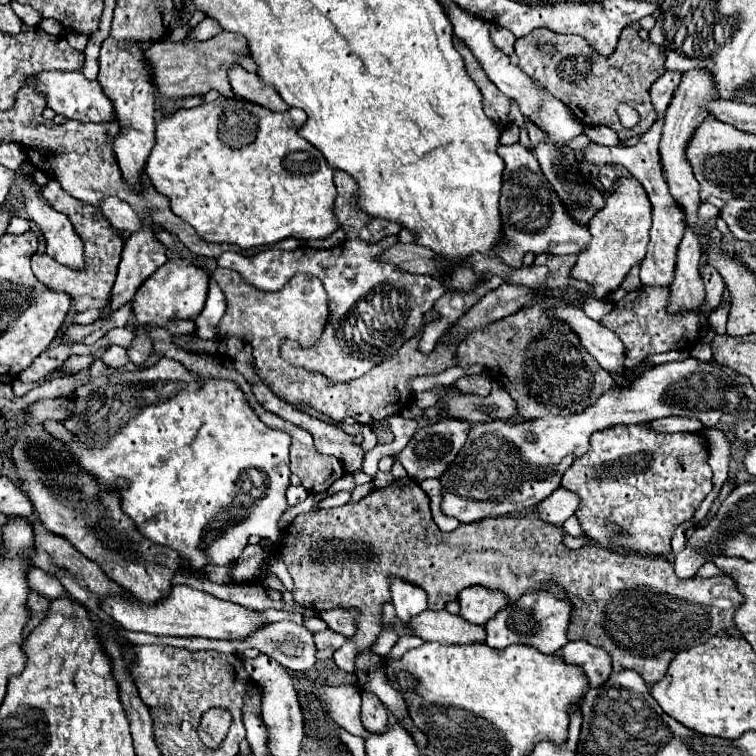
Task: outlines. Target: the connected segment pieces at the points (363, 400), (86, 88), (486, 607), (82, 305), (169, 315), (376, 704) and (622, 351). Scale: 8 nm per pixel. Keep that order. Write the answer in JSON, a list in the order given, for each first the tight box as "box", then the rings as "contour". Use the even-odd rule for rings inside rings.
[{"box":[214,267,454,425],"contour":[[[222,267],[214,271],[214,281],[220,285],[228,301],[226,313],[218,323],[218,339],[224,341],[228,337],[238,337],[250,343],[260,377],[270,383],[272,391],[280,399],[290,403],[308,403],[316,411],[326,413],[336,421],[352,417],[358,423],[372,425],[388,415],[400,413],[404,403],[412,397],[412,391],[408,387],[410,377],[436,375],[454,365],[454,345],[442,339],[430,355],[422,355],[416,349],[420,339],[418,335],[414,337],[414,341],[402,345],[402,349],[398,349],[398,353],[390,361],[384,361],[384,365],[376,365],[364,377],[346,383],[330,383],[330,379],[322,373],[296,367],[280,355],[280,341],[284,339],[294,339],[300,343],[300,347],[310,347],[322,335],[328,317],[328,301],[318,277],[298,273],[280,291],[274,293],[260,293],[256,289],[250,289],[250,285],[246,285],[242,277],[238,277],[238,273]]]},{"box":[24,71,114,123],"contour":[[[42,71],[24,81],[24,85],[34,87],[46,97],[46,103],[50,109],[56,113],[68,117],[68,119],[78,119],[78,121],[94,121],[102,123],[108,119],[114,119],[114,109],[110,99],[102,93],[102,87],[98,81],[88,81],[80,71]]]},{"box":[458,585,508,625],"contour":[[[474,585],[462,589],[462,593],[458,595],[458,603],[462,607],[460,609],[462,619],[474,625],[486,625],[490,617],[494,617],[500,609],[508,605],[508,599],[506,593],[502,591],[490,591],[488,587]]]},{"box":[31,179,122,311],"contour":[[[52,179],[42,187],[42,197],[56,209],[62,211],[70,223],[74,225],[76,233],[84,241],[84,267],[82,269],[68,269],[66,265],[60,265],[56,260],[47,254],[36,253],[31,258],[31,268],[38,281],[42,281],[46,287],[54,291],[68,293],[76,305],[78,311],[88,311],[88,309],[110,309],[110,293],[116,281],[118,273],[118,263],[120,263],[120,253],[122,253],[122,239],[120,235],[112,229],[112,225],[106,221],[102,211],[94,205],[88,205],[84,201],[74,199],[60,187],[56,179]]]},{"box":[128,257,210,365],"contour":[[[176,257],[176,259],[166,261],[156,273],[152,273],[140,285],[140,289],[136,291],[134,303],[132,303],[134,305],[134,325],[138,327],[138,337],[136,337],[134,345],[128,349],[130,361],[142,365],[152,351],[152,343],[144,331],[146,325],[164,327],[164,323],[170,319],[196,319],[200,315],[204,301],[206,301],[206,293],[208,293],[208,281],[210,281],[210,277],[202,267],[198,267],[196,263],[192,263],[188,259]]]},{"box":[362,691,388,733],"contour":[[[362,691],[362,725],[370,733],[384,733],[388,729],[388,709],[382,705],[382,701],[370,693]]]},{"box":[550,307,626,377],"contour":[[[554,307],[550,309],[560,321],[568,321],[568,325],[578,333],[586,351],[612,375],[624,377],[624,361],[626,361],[626,347],[620,337],[606,329],[602,323],[586,317],[580,307]]]}]

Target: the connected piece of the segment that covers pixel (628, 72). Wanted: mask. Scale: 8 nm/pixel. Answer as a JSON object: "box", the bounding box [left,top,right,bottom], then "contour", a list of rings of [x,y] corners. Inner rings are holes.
{"box":[514,27,666,141],"contour":[[[634,27],[622,29],[622,37],[608,57],[600,55],[580,35],[560,35],[550,29],[536,29],[526,37],[520,37],[514,49],[522,71],[536,77],[556,99],[570,107],[584,125],[606,125],[614,129],[622,141],[642,137],[654,125],[656,111],[650,103],[650,85],[666,71],[662,69],[666,55],[652,41],[642,41]],[[538,41],[554,41],[554,45],[558,45],[558,53],[554,57],[544,57],[538,53]],[[618,103],[628,103],[640,113],[638,127],[626,129],[620,125],[616,115]]]}

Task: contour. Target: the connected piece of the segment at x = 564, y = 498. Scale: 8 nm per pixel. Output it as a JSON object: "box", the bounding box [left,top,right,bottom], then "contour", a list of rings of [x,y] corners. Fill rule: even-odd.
{"box":[536,487,580,525],"contour":[[[560,487],[548,499],[544,499],[540,505],[536,505],[536,511],[544,523],[562,525],[568,517],[572,517],[572,513],[576,511],[578,505],[580,505],[578,495]]]}

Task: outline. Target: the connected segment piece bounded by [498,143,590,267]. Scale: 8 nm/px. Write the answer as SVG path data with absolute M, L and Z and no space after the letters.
M516 143L516 145L500 145L498 155L502 155L506 169L504 169L504 185L502 185L502 197L500 197L500 213L502 213L502 225L506 233L506 245L498 249L498 257L504 259L510 267L520 267L520 255L522 251L532 253L554 253L554 255L568 255L578 253L590 243L590 231L588 225L578 223L566 209L566 205L560 201L560 197L554 193L546 177L542 175L540 163L534 157L534 153Z

